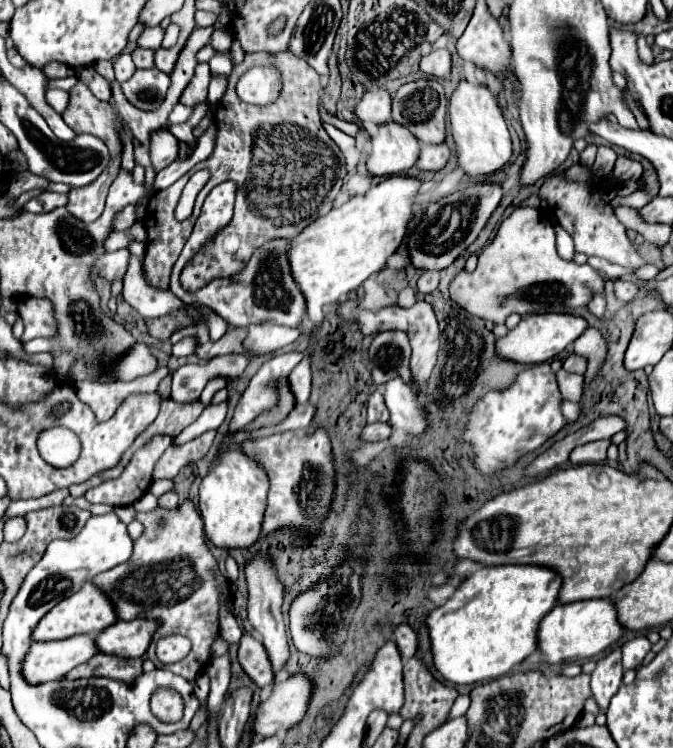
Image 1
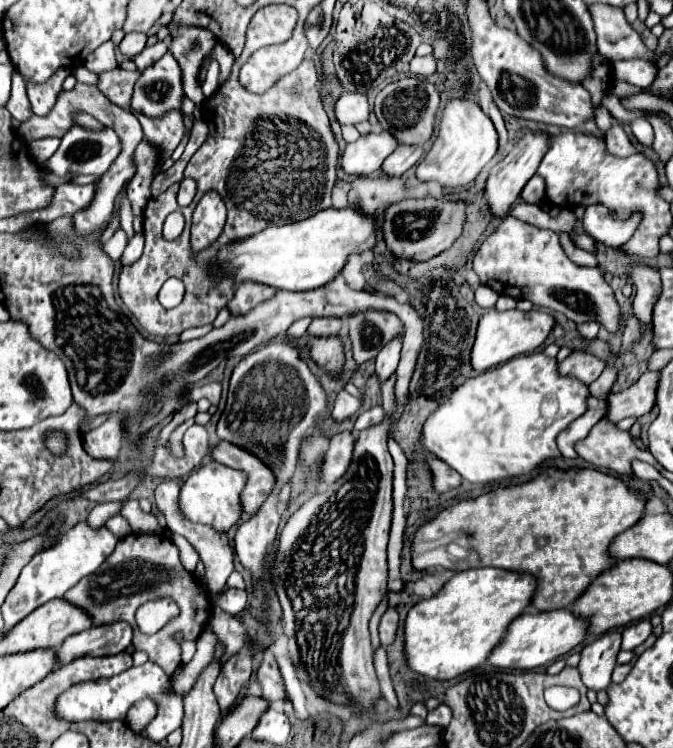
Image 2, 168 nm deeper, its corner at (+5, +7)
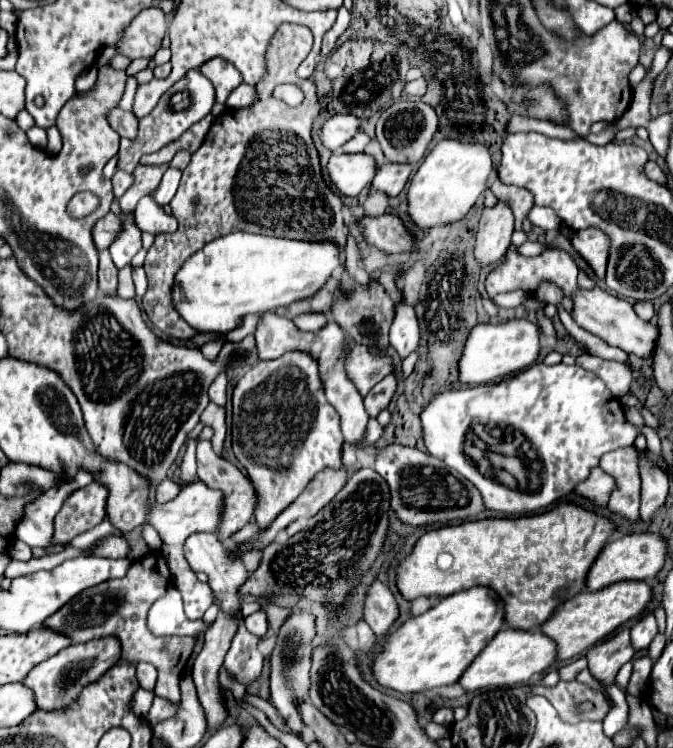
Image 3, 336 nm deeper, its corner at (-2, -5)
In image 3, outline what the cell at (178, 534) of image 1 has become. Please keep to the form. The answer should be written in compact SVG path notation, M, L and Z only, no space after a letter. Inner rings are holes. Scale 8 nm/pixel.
M148 552L144 558L136 560L130 566L130 572L122 580L108 580L106 584L98 584L98 588L88 588L82 592L82 596L76 596L66 604L66 608L60 608L56 614L46 618L46 626L54 628L58 632L68 634L74 642L88 642L98 640L104 636L116 636L122 642L122 660L126 662L150 662L158 670L158 682L156 682L156 696L162 696L170 702L180 700L180 676L186 668L186 662L194 650L196 638L162 638L158 640L146 630L146 614L150 606L162 598L170 588L170 570L166 560L160 552ZM92 602L104 602L102 608L88 608Z

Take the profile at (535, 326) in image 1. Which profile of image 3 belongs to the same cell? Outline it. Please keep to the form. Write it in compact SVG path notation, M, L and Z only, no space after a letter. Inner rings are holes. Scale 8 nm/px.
M506 320L506 322L486 322L486 324L478 324L472 328L468 340L466 340L466 346L464 346L464 352L462 352L462 358L460 358L460 380L464 384L488 384L488 382L494 382L498 378L504 378L508 374L514 374L514 372L520 372L524 368L528 368L540 354L540 328L538 324L532 324L528 320Z

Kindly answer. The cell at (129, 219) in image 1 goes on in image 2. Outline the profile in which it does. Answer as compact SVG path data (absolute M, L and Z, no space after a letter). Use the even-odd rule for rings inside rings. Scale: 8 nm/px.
M169 112L163 120L151 120L145 116L139 116L145 140L153 142L161 150L161 162L171 156L171 152L177 148L177 144L185 134L181 116L183 116L181 112Z

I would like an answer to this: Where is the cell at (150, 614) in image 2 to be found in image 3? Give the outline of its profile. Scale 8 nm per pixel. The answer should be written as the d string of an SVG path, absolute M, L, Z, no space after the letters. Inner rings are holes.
M170 586L166 596L162 596L162 600L156 600L148 612L148 628L150 632L154 632L154 636L198 636L198 634L208 632L210 626L212 624L206 624L204 620L186 618L184 608L182 608L182 598L176 586Z

